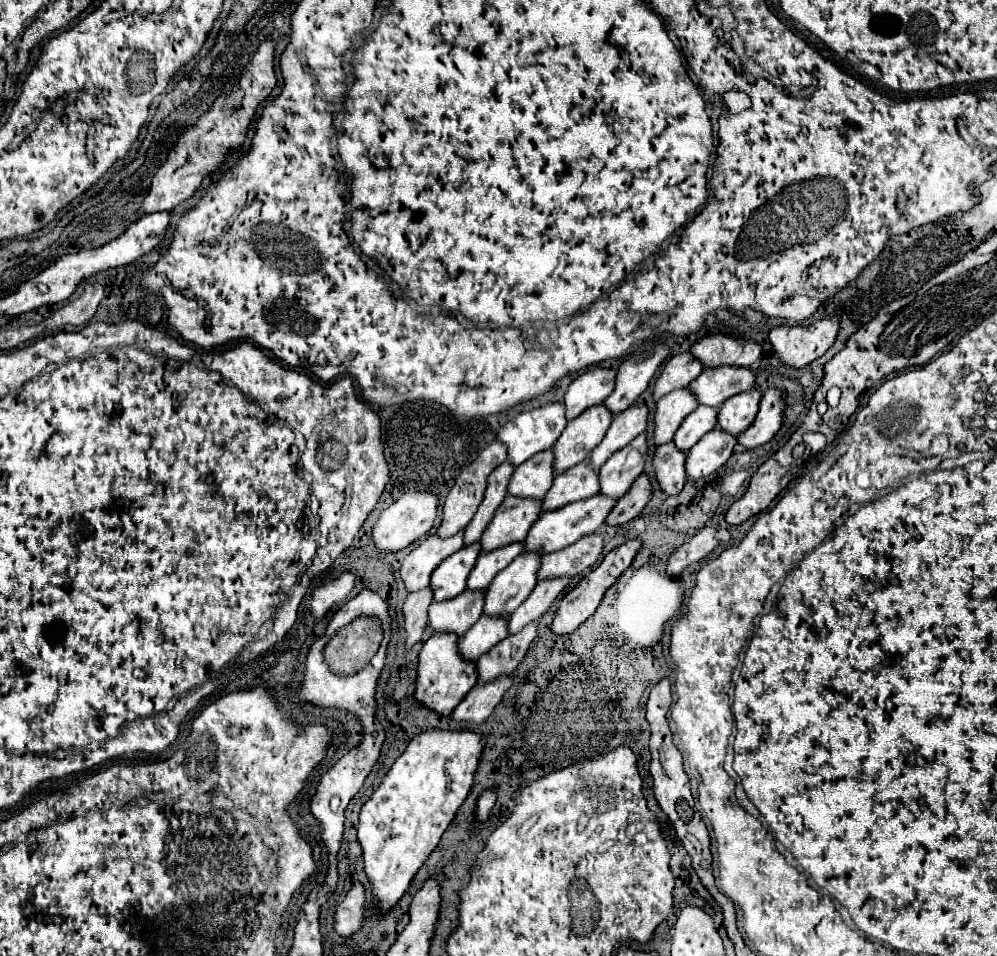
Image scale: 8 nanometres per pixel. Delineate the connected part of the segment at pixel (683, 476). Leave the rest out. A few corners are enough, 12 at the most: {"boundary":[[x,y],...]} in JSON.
{"boundary":[[673,443],[655,451],[657,481],[667,495],[687,481],[685,451]]}

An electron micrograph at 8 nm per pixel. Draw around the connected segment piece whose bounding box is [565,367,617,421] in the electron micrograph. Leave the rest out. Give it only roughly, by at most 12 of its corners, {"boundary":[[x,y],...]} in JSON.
{"boundary":[[595,367],[565,393],[567,419],[603,403],[617,369]]}

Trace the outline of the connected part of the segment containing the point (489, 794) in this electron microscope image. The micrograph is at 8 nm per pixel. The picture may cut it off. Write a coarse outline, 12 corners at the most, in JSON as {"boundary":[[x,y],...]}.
{"boundary":[[497,789],[481,793],[475,823],[485,823],[497,803]]}

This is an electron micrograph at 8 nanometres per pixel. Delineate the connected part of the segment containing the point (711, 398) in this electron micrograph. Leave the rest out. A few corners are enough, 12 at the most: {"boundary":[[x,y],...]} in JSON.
{"boundary":[[705,369],[689,389],[697,401],[721,407],[755,387],[753,369]]}

